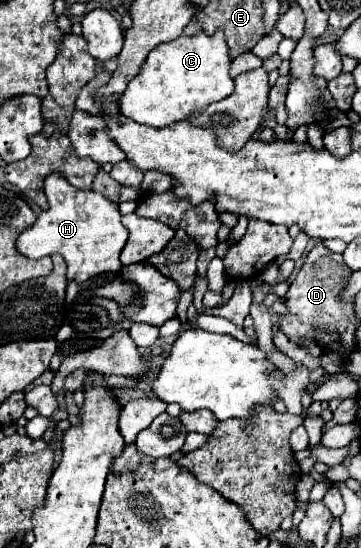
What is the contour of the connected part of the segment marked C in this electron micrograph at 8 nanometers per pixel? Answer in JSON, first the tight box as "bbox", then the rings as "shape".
{"bbox":[119,30,233,128],"shape":[[[217,30],[213,36],[199,32],[197,36],[179,36],[153,48],[141,64],[139,74],[127,84],[119,96],[119,114],[153,128],[189,118],[207,104],[219,102],[233,92],[233,78],[229,76],[231,58],[227,54],[225,36]]]}

